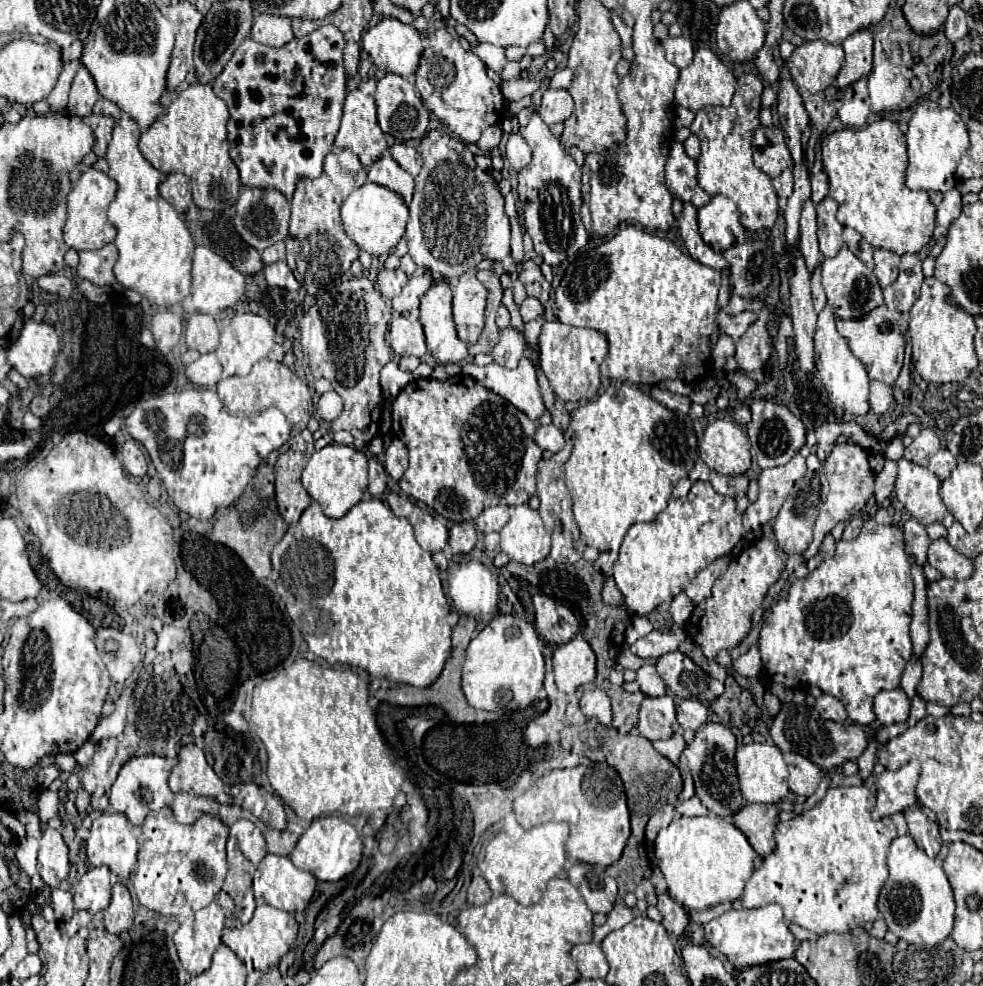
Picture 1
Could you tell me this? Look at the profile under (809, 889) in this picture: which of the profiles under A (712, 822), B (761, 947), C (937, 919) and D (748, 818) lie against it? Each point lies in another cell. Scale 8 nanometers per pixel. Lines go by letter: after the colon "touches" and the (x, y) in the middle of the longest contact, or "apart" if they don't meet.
A: touches (745, 884)
B: touches (770, 904)
C: touches (887, 875)
D: touches (774, 839)

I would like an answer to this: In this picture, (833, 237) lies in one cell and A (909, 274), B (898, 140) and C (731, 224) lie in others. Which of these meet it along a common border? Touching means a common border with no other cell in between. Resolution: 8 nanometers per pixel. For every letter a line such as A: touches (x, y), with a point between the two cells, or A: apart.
A: apart
B: touches (837, 210)
C: apart

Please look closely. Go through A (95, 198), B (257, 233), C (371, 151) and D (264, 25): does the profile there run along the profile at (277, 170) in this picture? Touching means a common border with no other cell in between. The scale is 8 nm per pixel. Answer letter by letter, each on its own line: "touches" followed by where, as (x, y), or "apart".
A: apart
B: touches (267, 187)
C: touches (340, 121)
D: touches (270, 46)

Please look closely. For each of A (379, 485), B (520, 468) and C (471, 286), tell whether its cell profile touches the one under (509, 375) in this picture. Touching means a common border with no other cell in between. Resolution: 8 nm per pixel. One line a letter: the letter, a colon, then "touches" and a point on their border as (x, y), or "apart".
A: apart
B: touches (500, 396)
C: apart

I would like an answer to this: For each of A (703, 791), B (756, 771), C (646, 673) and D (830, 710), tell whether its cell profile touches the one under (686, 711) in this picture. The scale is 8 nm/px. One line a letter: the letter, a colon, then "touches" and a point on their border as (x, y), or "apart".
A: touches (701, 725)
B: apart
C: apart
D: apart

